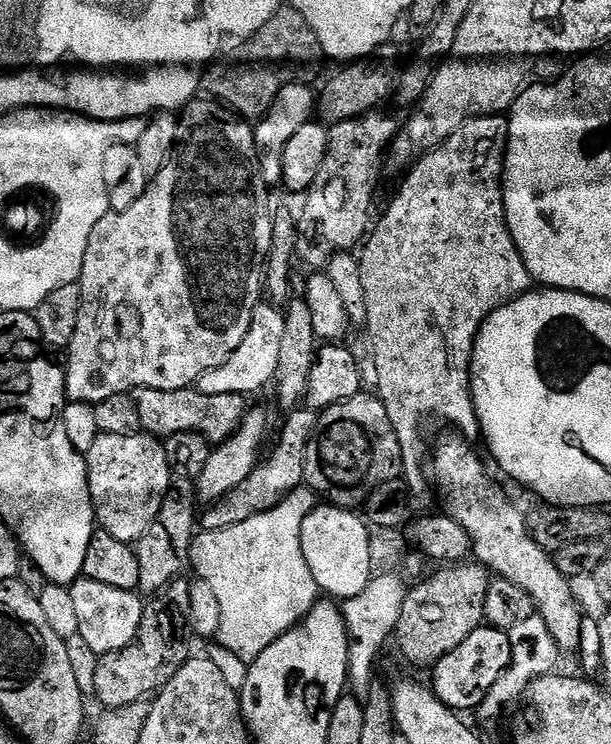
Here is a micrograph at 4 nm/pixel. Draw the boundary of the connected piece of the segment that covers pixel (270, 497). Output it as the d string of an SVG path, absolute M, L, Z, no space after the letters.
M307 406L297 407L287 416L289 416L288 422L281 430L269 458L267 455L267 458L261 459L250 474L250 478L242 482L242 486L234 486L230 494L203 509L198 524L205 533L226 530L230 526L238 526L238 522L246 522L246 518L266 514L266 510L274 510L274 506L281 504L292 491L304 484L306 450L310 446L310 438L314 438L318 416Z

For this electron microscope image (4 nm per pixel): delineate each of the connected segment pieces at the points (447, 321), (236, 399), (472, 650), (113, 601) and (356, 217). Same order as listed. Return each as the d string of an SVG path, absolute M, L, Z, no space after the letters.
M501 114L498 116L475 116L473 120L468 120L462 125L457 132L450 134L450 138L446 138L444 144L439 144L437 148L433 148L430 152L425 152L423 156L419 157L411 165L410 171L407 173L408 181L401 186L396 192L396 197L388 204L388 209L384 212L384 217L375 221L374 227L371 229L370 235L367 237L366 245L368 249L364 253L359 253L358 259L360 261L360 273L362 274L362 290L366 290L366 314L368 315L368 322L366 325L366 331L368 331L368 340L372 343L372 364L376 367L376 388L374 388L375 395L379 396L380 401L386 406L386 414L390 414L390 426L394 426L394 434L398 434L398 442L400 443L400 449L402 450L402 462L404 463L404 470L402 473L403 479L407 480L408 487L412 489L413 493L420 494L427 488L430 488L430 480L426 475L426 461L430 456L430 444L427 444L424 439L428 436L428 427L431 426L435 420L441 420L442 423L448 424L449 429L455 430L460 433L461 436L469 438L476 438L481 435L480 422L478 420L478 414L476 413L476 407L474 406L474 398L472 397L472 355L474 354L474 348L476 346L476 339L480 333L480 328L486 322L486 318L490 314L494 314L494 310L498 310L504 304L510 303L512 300L518 299L520 296L525 296L526 293L533 287L534 281L530 270L526 270L526 262L522 262L522 254L518 254L518 246L514 246L514 238L510 234L510 226L506 222L506 206L504 205L504 156L508 152L508 116Z
M196 386L182 390L135 388L130 395L134 406L138 406L141 429L147 435L163 438L183 432L199 432L213 446L219 446L231 438L240 429L244 415L250 410L250 404L247 404L244 396L202 394Z
M482 626L462 642L446 658L442 658L431 669L431 689L436 693L438 699L446 707L460 714L479 709L480 704L490 693L490 688L502 678L504 672L511 665L511 646L507 631L502 628Z
M87 578L75 580L70 585L70 599L74 601L74 614L78 617L80 636L99 657L122 650L130 646L130 642L134 642L145 605L145 601L139 598L141 599L136 592L118 590L114 586L106 586Z
M373 110L358 118L331 125L328 133L328 153L318 178L314 178L306 193L304 218L299 221L302 237L298 256L312 270L324 270L328 261L339 252L352 252L355 244L369 235L373 223L372 203L376 200L376 187L380 184L380 171L389 155L392 141L398 135L398 123L384 110Z

